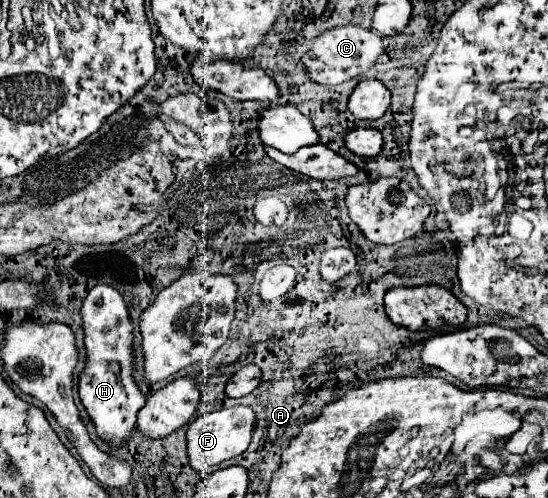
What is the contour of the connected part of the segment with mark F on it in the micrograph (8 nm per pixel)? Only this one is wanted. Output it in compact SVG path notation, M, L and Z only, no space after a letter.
M247 406L223 408L197 418L193 424L189 424L189 430L187 430L187 456L189 456L191 468L197 472L205 472L213 466L219 466L225 460L231 460L243 454L251 442L253 426L255 426L255 414Z

